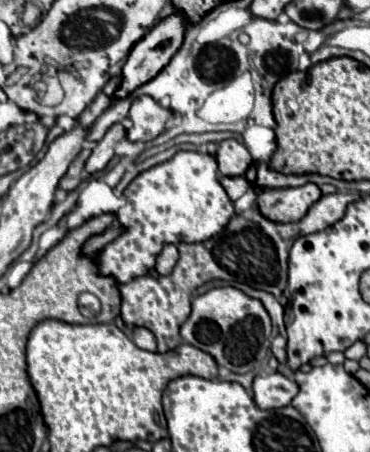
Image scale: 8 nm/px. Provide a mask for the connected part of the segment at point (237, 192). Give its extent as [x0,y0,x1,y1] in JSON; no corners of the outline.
[221,176,249,202]

